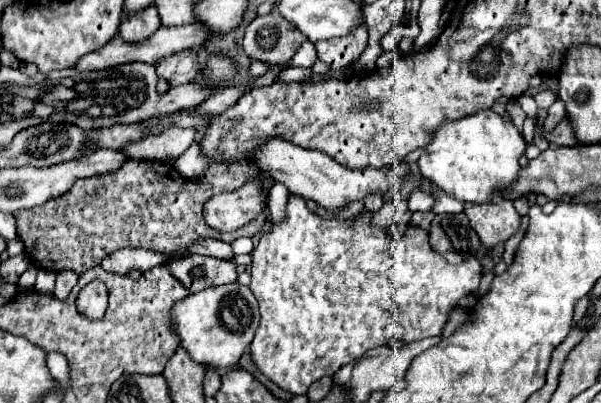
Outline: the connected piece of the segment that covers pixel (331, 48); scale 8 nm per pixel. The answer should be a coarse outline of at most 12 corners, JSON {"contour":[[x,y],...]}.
{"contour":[[367,25],[317,41],[329,69],[351,67],[369,45]]}

